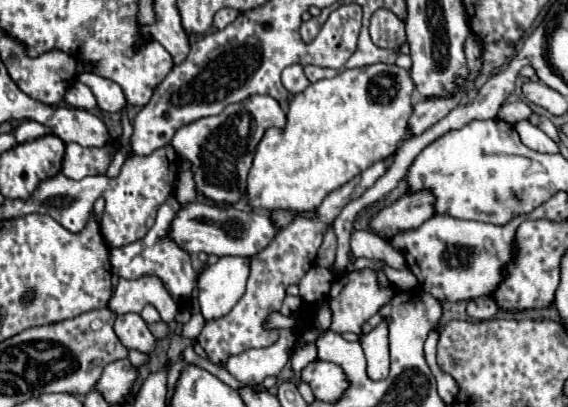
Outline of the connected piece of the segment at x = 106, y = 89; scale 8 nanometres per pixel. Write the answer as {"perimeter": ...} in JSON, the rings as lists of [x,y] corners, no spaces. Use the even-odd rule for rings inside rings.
{"perimeter":[[[84,73],[78,77],[82,83],[86,83],[92,93],[96,95],[96,101],[98,101],[98,107],[102,111],[108,111],[108,113],[116,113],[116,111],[122,111],[126,107],[126,99],[124,99],[124,93],[122,89],[108,81],[108,79],[102,79],[100,75],[96,73]]]}

